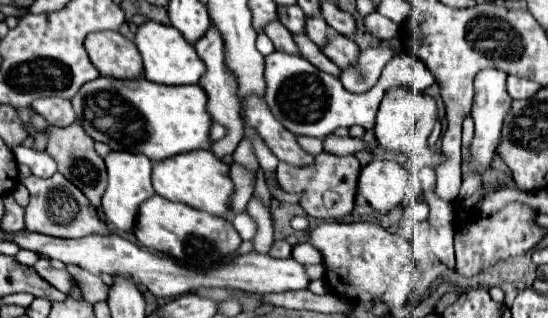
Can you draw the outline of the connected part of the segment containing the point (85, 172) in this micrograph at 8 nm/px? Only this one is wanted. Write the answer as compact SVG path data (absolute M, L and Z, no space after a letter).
M34 114L32 116L32 128L36 132L46 132L48 134L48 144L46 144L46 152L56 160L56 166L58 166L58 172L68 178L76 188L80 188L88 200L92 202L92 206L100 208L100 200L102 200L102 194L106 190L106 166L104 166L104 160L96 154L94 150L94 140L90 140L90 136L86 136L84 128L74 122L66 128L56 128L56 126L50 126L42 116Z

